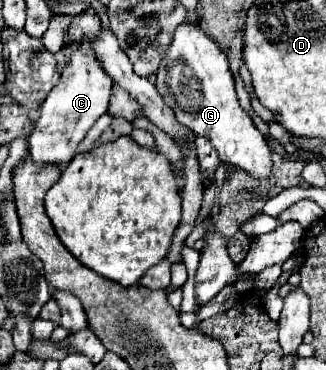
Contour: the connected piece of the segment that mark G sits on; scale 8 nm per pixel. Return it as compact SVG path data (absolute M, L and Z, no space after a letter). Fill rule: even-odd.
M186 18L176 26L162 64L164 70L170 68L174 74L178 74L160 76L160 72L156 72L156 90L164 96L164 102L174 108L176 120L194 130L198 136L206 136L220 154L222 162L236 164L254 178L266 178L272 168L268 142L258 132L252 118L240 108L234 78L228 70L228 58L218 44L208 38L198 24L188 22Z

